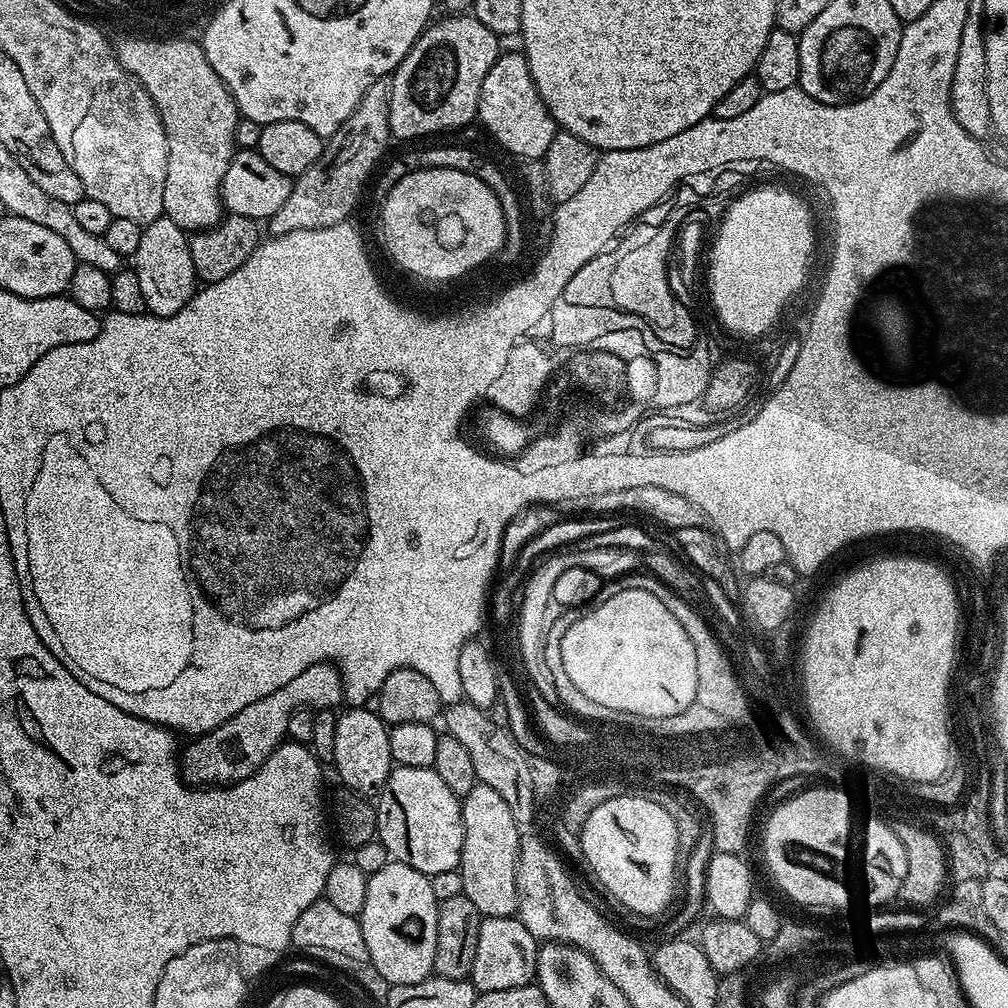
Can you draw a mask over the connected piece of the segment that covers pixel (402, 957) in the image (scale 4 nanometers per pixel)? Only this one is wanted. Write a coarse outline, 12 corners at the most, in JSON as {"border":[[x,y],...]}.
{"border":[[390,862],[358,919],[386,982],[433,975],[439,909],[429,877]]}

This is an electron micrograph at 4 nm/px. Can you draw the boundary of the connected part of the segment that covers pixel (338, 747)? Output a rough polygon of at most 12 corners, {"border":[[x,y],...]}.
{"border":[[371,707],[340,712],[331,763],[343,787],[379,793],[394,761]]}

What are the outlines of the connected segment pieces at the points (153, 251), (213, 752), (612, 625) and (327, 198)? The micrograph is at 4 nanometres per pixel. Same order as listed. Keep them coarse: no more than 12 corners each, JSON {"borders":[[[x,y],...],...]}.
{"borders":[[[144,225],[134,257],[146,309],[173,316],[198,291],[190,236]],[[335,663],[197,735],[178,763],[192,786],[245,780],[285,743],[298,708],[344,700]],[[624,589],[558,640],[593,705],[678,715],[694,646],[654,594]],[[392,81],[295,177],[267,221],[272,236],[345,223],[373,179],[390,130]]]}

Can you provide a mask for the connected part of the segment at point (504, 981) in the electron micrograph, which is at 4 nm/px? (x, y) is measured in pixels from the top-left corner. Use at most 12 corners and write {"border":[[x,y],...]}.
{"border":[[516,916],[480,921],[477,993],[536,980],[538,941]]}

